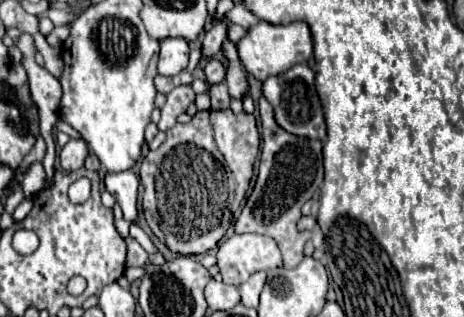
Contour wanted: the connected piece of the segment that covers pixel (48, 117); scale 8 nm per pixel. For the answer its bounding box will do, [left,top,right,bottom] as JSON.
[18,33,60,185]

